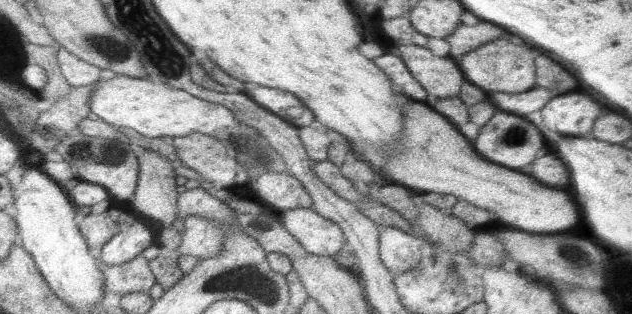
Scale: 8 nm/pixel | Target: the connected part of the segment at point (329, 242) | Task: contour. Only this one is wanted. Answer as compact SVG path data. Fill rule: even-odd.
M300 207L282 211L280 223L312 255L334 257L346 249L346 239L340 227L312 209Z

